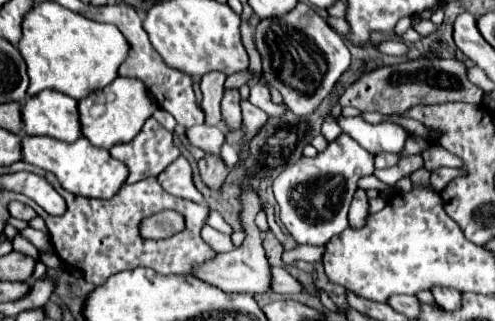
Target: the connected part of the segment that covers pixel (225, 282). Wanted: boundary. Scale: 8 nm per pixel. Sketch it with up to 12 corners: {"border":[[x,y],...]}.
{"border":[[241,189],[243,243],[191,275],[225,291],[269,291],[267,261],[255,217],[259,193]]}

